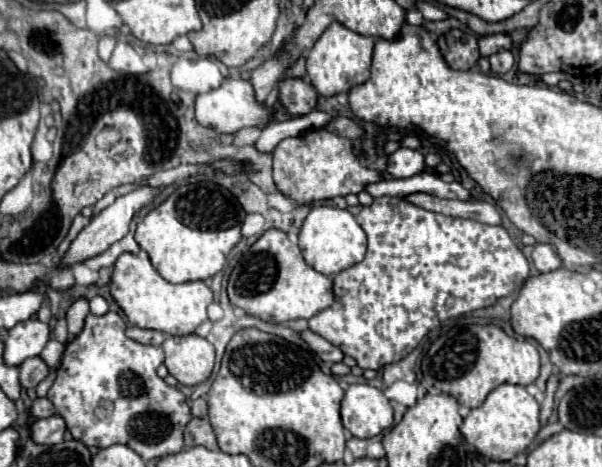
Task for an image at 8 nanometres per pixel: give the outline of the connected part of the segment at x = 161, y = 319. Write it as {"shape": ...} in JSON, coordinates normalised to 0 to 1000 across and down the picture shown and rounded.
{"shape":[[[239,537],[226,546],[199,546],[199,555],[193,555],[183,597],[183,632],[219,696],[259,704],[276,717],[322,713],[322,704],[346,683],[342,657],[352,649],[352,623],[339,610],[339,602],[312,602],[302,610],[279,606],[252,572]]]}

